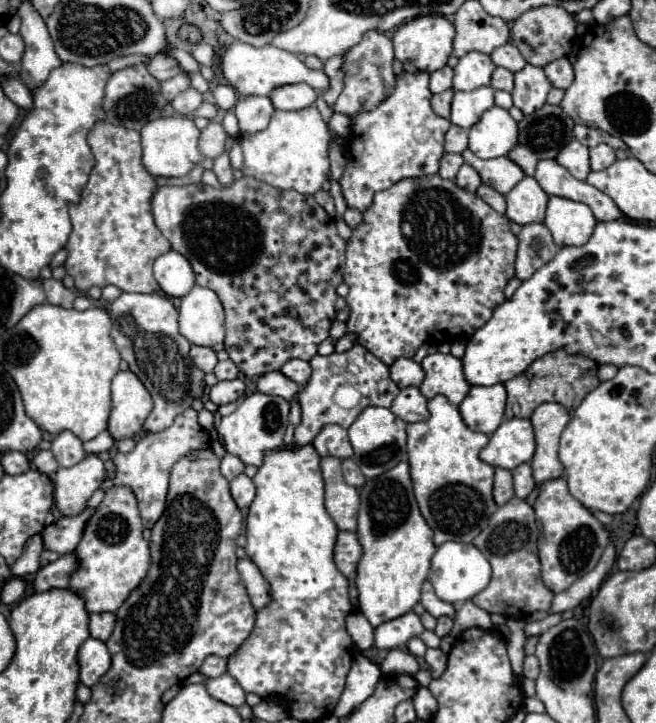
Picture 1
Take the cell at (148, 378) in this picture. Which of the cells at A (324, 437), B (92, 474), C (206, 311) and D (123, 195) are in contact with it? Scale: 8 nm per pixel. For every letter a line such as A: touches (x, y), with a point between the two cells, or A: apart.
A: apart
B: apart
C: touches (179, 328)
D: touches (141, 292)

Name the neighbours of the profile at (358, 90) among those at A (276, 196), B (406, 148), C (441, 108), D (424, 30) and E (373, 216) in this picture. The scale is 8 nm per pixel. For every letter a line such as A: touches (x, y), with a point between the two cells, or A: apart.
A: apart
B: touches (382, 101)
C: apart
D: touches (393, 45)
E: apart

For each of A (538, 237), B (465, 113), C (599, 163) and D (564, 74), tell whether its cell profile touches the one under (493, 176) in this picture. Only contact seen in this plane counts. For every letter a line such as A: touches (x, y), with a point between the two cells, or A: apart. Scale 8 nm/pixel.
A: apart
B: apart
C: apart
D: apart

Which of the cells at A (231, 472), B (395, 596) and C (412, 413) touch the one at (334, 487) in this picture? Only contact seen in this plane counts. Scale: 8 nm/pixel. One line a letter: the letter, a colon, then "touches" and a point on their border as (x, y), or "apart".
A: apart
B: touches (358, 509)
C: apart

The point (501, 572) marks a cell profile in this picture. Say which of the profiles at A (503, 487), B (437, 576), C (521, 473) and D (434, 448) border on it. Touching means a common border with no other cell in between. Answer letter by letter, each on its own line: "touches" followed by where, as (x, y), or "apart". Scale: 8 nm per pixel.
A: touches (506, 502)
B: touches (490, 566)
C: touches (520, 498)
D: touches (485, 526)

